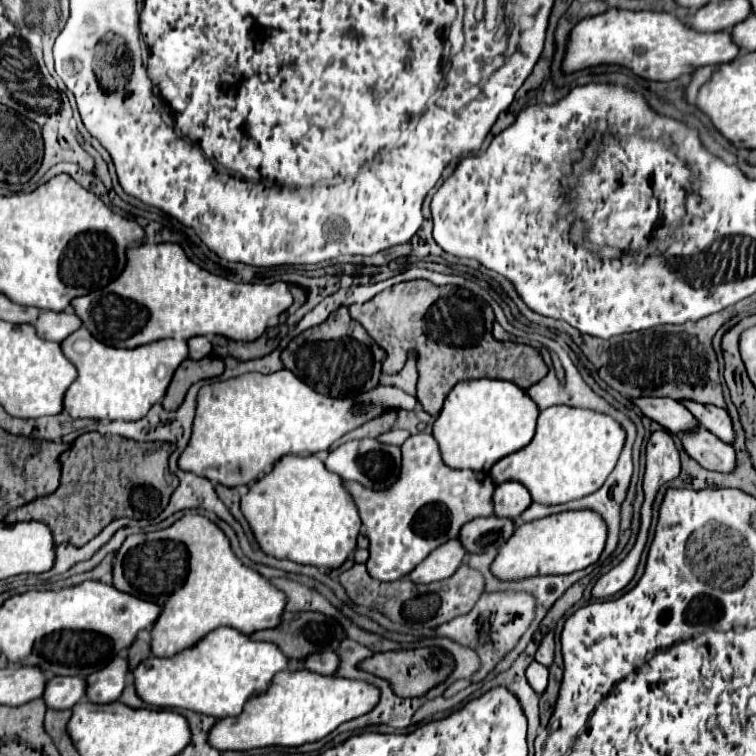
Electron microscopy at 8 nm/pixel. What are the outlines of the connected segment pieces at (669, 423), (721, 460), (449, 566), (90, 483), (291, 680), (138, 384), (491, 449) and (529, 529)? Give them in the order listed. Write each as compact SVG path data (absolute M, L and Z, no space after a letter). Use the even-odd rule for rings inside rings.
M637 398L635 404L641 408L641 412L659 422L665 430L673 434L683 434L683 432L695 432L699 428L695 416L677 400L665 400L665 398Z
M701 428L699 436L681 436L685 452L703 468L721 474L731 474L737 468L737 456L731 444L717 440L709 430Z
M449 540L449 544L443 544L435 552L431 552L411 574L409 578L415 584L431 584L445 578L451 578L457 568L461 566L467 550L459 540Z
M99 432L83 434L61 454L61 486L53 494L9 512L5 522L37 520L49 524L57 544L71 542L83 546L117 518L157 518L179 484L177 476L169 472L169 454L173 450L175 446L165 442L135 442Z
M285 670L277 674L277 684L273 684L271 692L261 696L261 700L253 700L253 704L245 706L245 712L241 716L219 720L219 724L213 726L213 732L209 732L209 744L213 744L213 748L217 750L251 750L251 748L263 748L263 746L303 746L303 744L325 738L343 722L349 722L353 718L359 718L371 712L379 704L379 698L381 698L379 688L365 680L323 676L311 670L297 670L297 672Z
M87 328L73 332L63 340L63 352L77 366L79 376L71 384L69 394L65 396L65 412L73 418L97 418L97 420L141 420L147 416L149 408L163 400L169 378L159 380L157 368L167 366L169 372L175 372L183 360L189 358L189 346L185 340L157 340L153 344L121 350L107 346L91 336ZM75 342L89 342L85 352L75 350Z
M469 380L459 382L449 392L441 414L433 424L433 436L441 442L441 456L451 468L489 472L495 462L525 448L537 430L539 406L513 382Z
M569 510L529 524L519 524L513 540L499 550L491 572L501 580L521 580L537 574L571 574L595 564L607 542L607 522L595 510Z

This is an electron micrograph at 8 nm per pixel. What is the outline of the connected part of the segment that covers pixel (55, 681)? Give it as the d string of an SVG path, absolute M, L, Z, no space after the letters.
M55 676L49 680L45 690L45 704L49 708L67 710L73 708L87 696L87 680L81 676Z

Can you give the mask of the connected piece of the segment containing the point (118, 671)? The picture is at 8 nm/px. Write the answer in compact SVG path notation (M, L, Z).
M117 658L107 664L103 670L93 672L87 676L89 680L89 700L95 704L109 704L119 700L121 692L125 690L125 676L129 674L129 660Z

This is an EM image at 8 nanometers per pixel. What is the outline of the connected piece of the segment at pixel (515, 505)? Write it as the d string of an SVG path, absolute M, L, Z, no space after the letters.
M503 482L497 486L497 494L493 494L495 514L497 516L509 516L511 520L519 520L521 512L529 508L531 494L525 486L519 482Z

